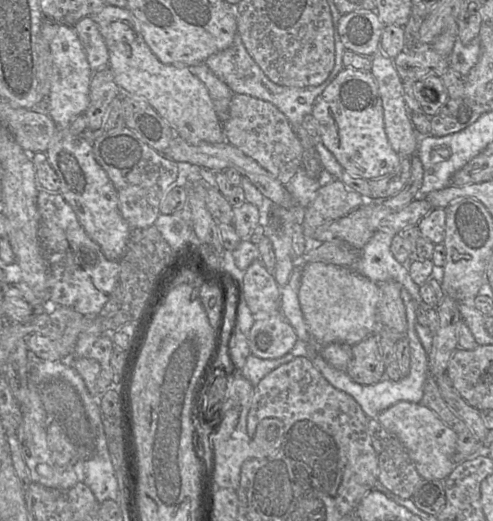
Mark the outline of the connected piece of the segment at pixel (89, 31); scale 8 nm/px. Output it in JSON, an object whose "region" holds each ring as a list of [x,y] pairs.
{"region":[[[92,16],[81,18],[73,27],[82,43],[91,70],[95,72],[107,67],[108,48]]]}

